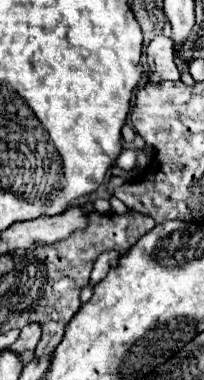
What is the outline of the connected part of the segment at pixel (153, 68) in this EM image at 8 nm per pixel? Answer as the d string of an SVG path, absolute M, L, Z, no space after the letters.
M156 36L146 50L148 56L148 78L152 82L164 82L164 80L180 80L178 66L174 62L174 48L172 38Z

